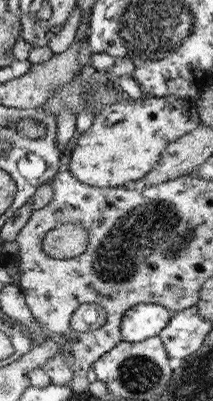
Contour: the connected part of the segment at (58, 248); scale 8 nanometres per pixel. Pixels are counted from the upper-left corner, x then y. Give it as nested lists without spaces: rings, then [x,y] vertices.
[[[64,224],[45,237],[44,251],[57,259],[80,257],[89,247],[89,234],[80,224]]]

